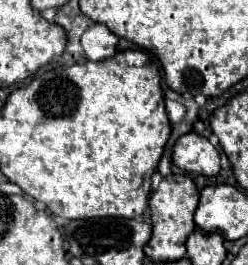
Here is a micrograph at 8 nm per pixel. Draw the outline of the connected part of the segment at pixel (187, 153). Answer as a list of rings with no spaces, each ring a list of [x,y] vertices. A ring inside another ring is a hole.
[[[189,132],[175,142],[173,164],[185,172],[215,176],[219,174],[219,152],[207,138]]]

